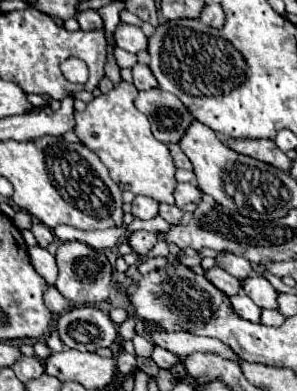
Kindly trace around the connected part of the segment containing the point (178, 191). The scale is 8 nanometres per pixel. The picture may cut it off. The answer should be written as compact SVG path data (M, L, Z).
M176 184L174 188L174 200L176 206L186 206L188 202L198 202L202 198L202 192L194 184Z

